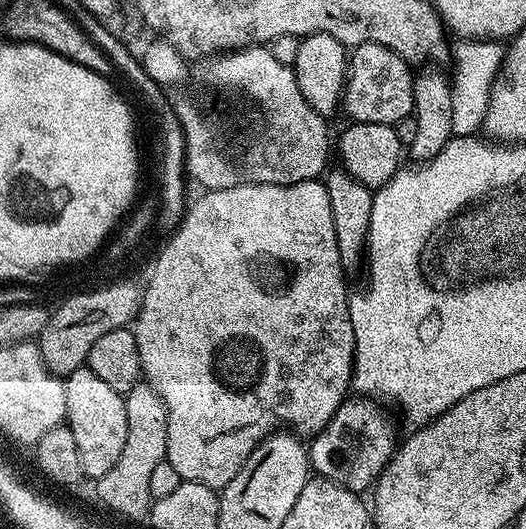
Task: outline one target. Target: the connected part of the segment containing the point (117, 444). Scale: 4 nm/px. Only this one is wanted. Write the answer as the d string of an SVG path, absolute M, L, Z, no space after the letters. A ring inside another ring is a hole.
M89 368L73 370L65 384L68 427L72 436L76 436L82 472L87 479L97 480L109 472L112 464L120 460L120 452L124 452L124 440L128 436L126 400L123 395L108 388L108 384L104 384L104 380L100 380L100 376Z

